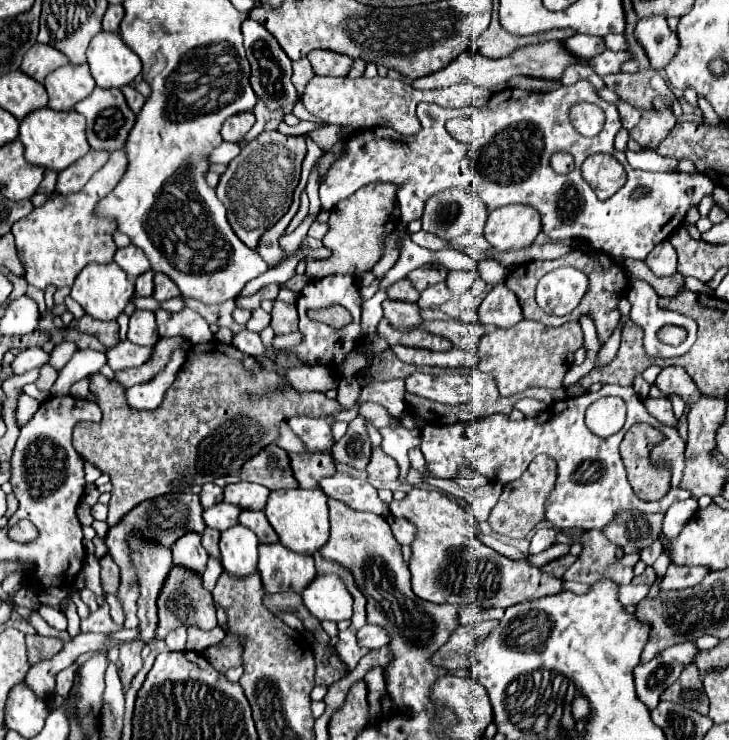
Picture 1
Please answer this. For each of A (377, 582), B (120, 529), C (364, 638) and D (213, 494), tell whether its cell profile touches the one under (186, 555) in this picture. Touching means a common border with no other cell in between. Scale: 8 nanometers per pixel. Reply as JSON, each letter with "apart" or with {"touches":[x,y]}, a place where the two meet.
{"A":"apart","B":{"touches":[185,534]},"C":"apart","D":"apart"}

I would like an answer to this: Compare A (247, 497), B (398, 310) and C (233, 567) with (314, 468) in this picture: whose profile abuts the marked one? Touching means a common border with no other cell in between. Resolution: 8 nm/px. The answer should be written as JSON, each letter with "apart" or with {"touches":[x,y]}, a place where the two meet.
{"A":"apart","B":"apart","C":"apart"}

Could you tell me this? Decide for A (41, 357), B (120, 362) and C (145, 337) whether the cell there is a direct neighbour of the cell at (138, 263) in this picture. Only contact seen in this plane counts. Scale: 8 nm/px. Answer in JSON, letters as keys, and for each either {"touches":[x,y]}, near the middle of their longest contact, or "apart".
{"A":"apart","B":"apart","C":"apart"}

